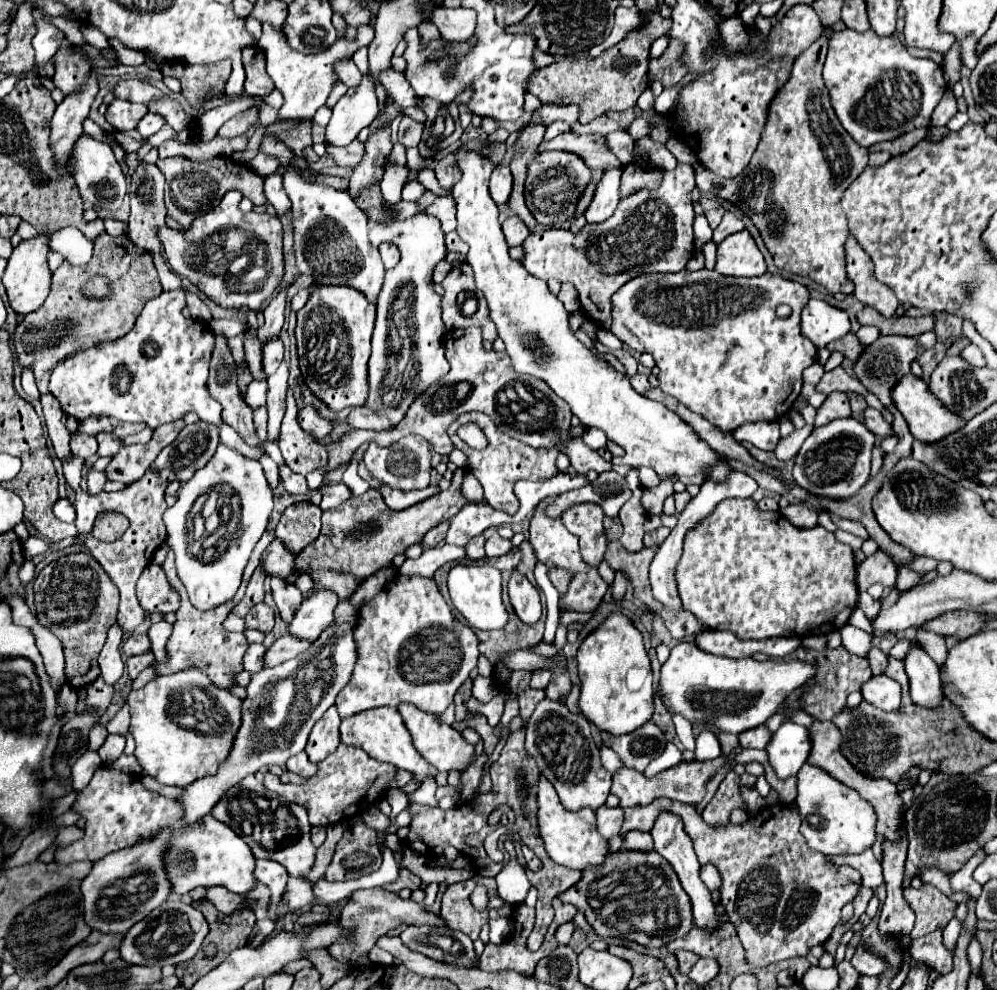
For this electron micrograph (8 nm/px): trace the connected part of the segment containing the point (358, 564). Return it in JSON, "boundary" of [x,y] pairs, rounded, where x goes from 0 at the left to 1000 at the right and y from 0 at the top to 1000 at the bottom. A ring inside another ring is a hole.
{"boundary":[[[463,475],[455,477],[453,489],[449,495],[443,495],[421,509],[415,509],[407,515],[391,515],[381,497],[371,493],[363,501],[353,501],[337,513],[331,513],[323,519],[323,537],[321,541],[307,552],[297,562],[297,574],[303,578],[311,578],[317,574],[329,574],[339,578],[353,578],[357,584],[365,586],[377,576],[389,572],[397,560],[405,560],[409,552],[421,549],[425,539],[439,531],[445,525],[451,525],[463,511],[467,511],[467,503],[463,501]]]}

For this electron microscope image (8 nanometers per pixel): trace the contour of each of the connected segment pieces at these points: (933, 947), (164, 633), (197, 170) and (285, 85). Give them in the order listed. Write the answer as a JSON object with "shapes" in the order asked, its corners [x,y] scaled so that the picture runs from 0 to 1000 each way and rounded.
{"shapes":[[[[935,941],[927,947],[919,947],[913,954],[913,964],[917,972],[925,972],[937,978],[939,982],[945,982],[943,978],[951,982],[951,960],[945,954],[941,956],[941,949],[941,941]]],[[[164,626],[153,629],[148,637],[148,642],[151,647],[151,657],[157,670],[164,670],[169,667],[165,653],[172,639],[173,631]]],[[[217,158],[213,162],[205,162],[205,164],[193,164],[189,160],[164,160],[158,162],[156,168],[164,174],[166,178],[166,226],[171,230],[177,232],[187,232],[193,222],[197,220],[197,216],[203,216],[211,210],[215,210],[223,196],[227,196],[229,192],[241,192],[243,198],[251,200],[255,206],[267,206],[267,198],[265,198],[265,180],[259,178],[257,174],[253,174],[249,168],[239,166],[227,158]]],[[[263,22],[263,38],[259,40],[259,48],[267,55],[267,73],[273,79],[275,87],[285,95],[285,107],[279,113],[281,121],[311,121],[315,113],[327,105],[335,85],[339,83],[339,77],[335,73],[335,65],[353,59],[355,53],[363,46],[369,46],[375,38],[373,26],[359,26],[359,32],[355,38],[339,38],[335,46],[329,46],[327,51],[319,55],[301,55],[291,51],[287,44],[285,34],[279,34],[275,26],[269,26],[269,22]]]]}

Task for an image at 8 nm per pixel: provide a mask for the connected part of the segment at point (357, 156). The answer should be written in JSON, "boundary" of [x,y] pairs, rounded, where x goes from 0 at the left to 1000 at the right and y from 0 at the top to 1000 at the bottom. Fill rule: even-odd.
{"boundary":[[[355,141],[351,147],[347,149],[337,149],[337,147],[327,147],[329,156],[333,156],[333,160],[341,166],[341,168],[347,168],[347,170],[353,170],[359,168],[359,164],[363,162],[365,158],[365,145],[361,145],[359,141]]]}

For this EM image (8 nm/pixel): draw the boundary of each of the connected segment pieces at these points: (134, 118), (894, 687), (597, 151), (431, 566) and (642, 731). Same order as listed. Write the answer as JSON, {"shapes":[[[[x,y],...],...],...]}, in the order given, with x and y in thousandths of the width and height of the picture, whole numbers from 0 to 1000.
{"shapes":[[[[114,99],[108,105],[106,111],[106,121],[112,125],[114,131],[118,133],[130,133],[136,129],[136,125],[142,121],[142,117],[148,113],[146,105],[132,105],[120,99]]],[[[887,681],[875,683],[873,689],[865,691],[863,699],[865,699],[865,705],[869,705],[875,713],[883,717],[897,719],[903,713],[903,693],[901,689],[897,689]]],[[[566,133],[562,137],[558,137],[556,141],[544,141],[544,147],[540,147],[540,154],[548,154],[548,152],[564,152],[564,154],[574,154],[580,156],[582,160],[586,160],[588,168],[602,170],[606,172],[608,168],[620,168],[620,160],[616,160],[616,156],[608,149],[606,137],[600,135],[574,135],[574,133]]],[[[445,549],[443,554],[427,554],[419,566],[407,566],[399,578],[401,580],[421,580],[421,582],[435,582],[435,578],[449,570],[467,564],[467,554]]],[[[650,729],[638,739],[626,743],[614,743],[610,739],[604,739],[604,749],[606,754],[614,756],[630,776],[646,778],[658,764],[666,760],[670,747],[656,729]]]]}

